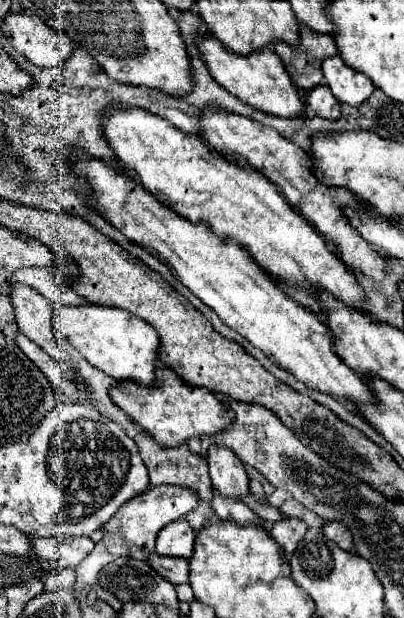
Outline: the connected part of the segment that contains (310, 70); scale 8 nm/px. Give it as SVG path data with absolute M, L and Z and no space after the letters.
M311 29L301 31L299 49L287 49L287 45L273 45L275 53L285 61L287 67L295 67L297 73L291 77L293 83L305 91L323 83L321 61L337 53L335 39L331 35L315 33Z

